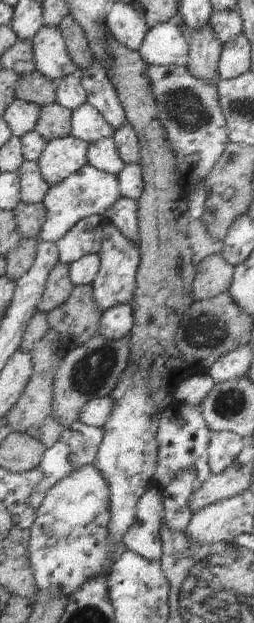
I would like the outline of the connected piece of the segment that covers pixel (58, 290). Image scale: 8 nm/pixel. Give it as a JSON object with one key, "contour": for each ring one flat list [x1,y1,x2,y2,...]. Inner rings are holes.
{"contour":[[58,261,55,268,49,272,43,298,38,304,38,310,48,314,59,308,71,296,74,284,69,278,69,263]]}

